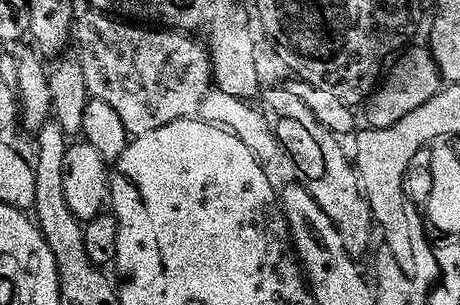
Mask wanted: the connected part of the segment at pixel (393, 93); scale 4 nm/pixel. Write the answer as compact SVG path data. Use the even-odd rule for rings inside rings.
M416 46L406 49L388 67L383 81L368 99L363 112L365 112L366 120L369 121L366 123L372 129L386 130L395 124L399 124L399 120L403 120L407 116L411 116L411 112L429 105L430 100L436 94L441 93L443 89L441 69L437 67L437 62L433 59L432 49L425 47L424 50L423 47Z

